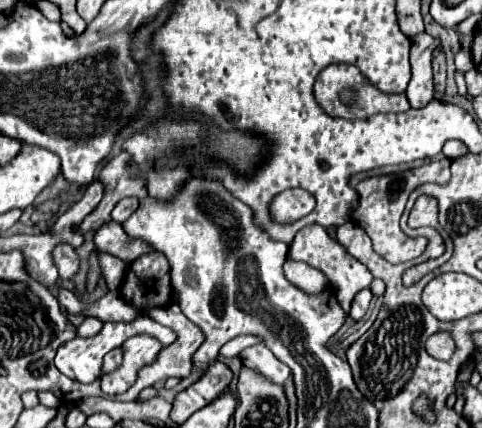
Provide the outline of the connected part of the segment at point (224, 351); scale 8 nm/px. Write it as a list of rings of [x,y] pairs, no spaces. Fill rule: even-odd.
[[[236,336],[236,338],[232,338],[230,342],[226,342],[222,348],[220,348],[220,354],[222,356],[228,356],[228,358],[232,358],[232,356],[238,356],[244,348],[248,348],[248,346],[254,346],[254,344],[260,344],[262,340],[260,338],[256,338],[256,336]]]

